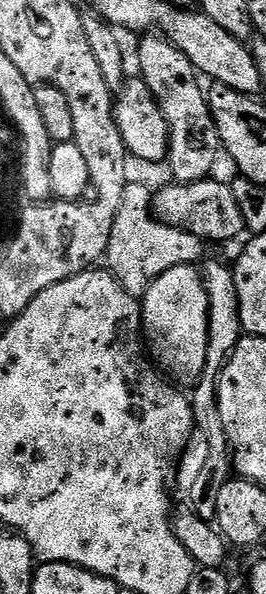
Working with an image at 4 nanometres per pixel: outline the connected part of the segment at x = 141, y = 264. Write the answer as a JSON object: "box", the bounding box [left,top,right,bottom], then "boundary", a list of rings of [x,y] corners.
{"box":[106,182,205,297],"boundary":[[[128,182],[122,195],[121,207],[114,217],[113,234],[110,235],[106,262],[110,272],[126,291],[136,297],[146,293],[155,278],[175,266],[198,261],[205,248],[202,238],[171,228],[156,220],[153,209],[153,193],[141,183]]]}

